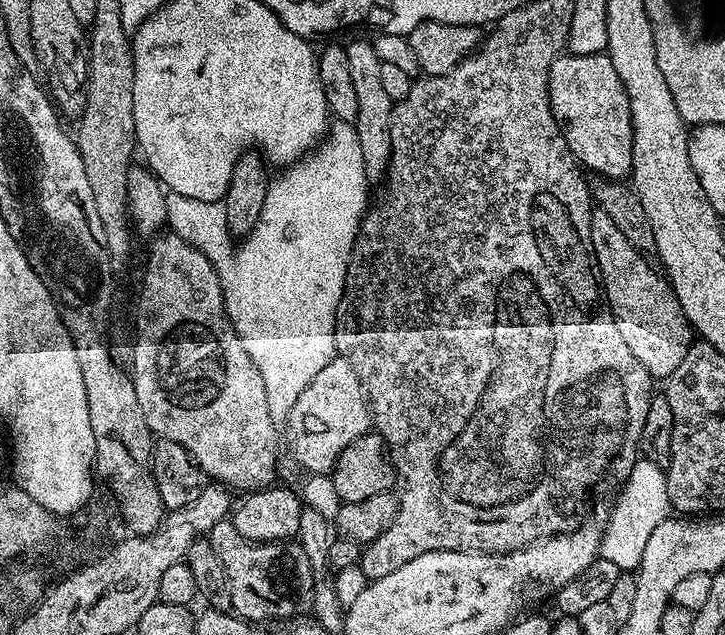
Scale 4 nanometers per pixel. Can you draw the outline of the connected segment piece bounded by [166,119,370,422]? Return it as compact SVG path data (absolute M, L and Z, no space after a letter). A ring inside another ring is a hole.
M333 119L327 136L308 155L303 156L295 164L289 164L279 175L280 177L277 180L275 177L269 183L266 190L266 202L262 202L262 214L258 214L258 222L252 232L249 232L239 241L240 249L237 252L232 249L234 237L228 230L226 210L223 203L202 202L198 198L186 198L182 194L171 194L166 202L166 214L168 215L166 224L171 232L178 234L178 238L182 238L190 246L198 249L214 266L222 286L224 309L228 312L228 317L238 334L238 338L242 338L242 346L246 346L246 354L250 354L250 362L254 362L254 366L258 366L258 374L262 374L262 386L266 386L266 406L270 406L270 414L273 420L284 422L287 421L290 410L294 410L294 402L298 402L298 394L302 394L302 390L306 390L306 386L310 386L310 382L318 374L318 370L322 370L338 356L336 351L336 311L344 293L348 261L352 259L352 247L356 241L356 235L360 232L360 223L364 221L364 214L370 207L370 199L368 200L370 182L366 178L366 170L362 162L362 146L358 146L356 125Z

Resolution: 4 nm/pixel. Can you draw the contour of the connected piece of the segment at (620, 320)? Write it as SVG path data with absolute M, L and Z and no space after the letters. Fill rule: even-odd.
M598 206L593 207L590 218L590 242L594 246L596 255L596 271L600 277L602 291L612 312L614 322L618 326L618 334L622 334L626 346L630 346L630 354L642 362L649 376L653 378L667 378L674 370L678 370L678 362L686 358L686 350L694 343L694 329L684 316L682 306L674 294L671 284L668 283L667 275L658 273L652 269L652 264L647 255L639 252L636 247L625 238L622 230L614 226L614 218L603 212Z

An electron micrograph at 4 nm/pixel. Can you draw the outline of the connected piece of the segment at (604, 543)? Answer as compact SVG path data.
M637 459L632 473L623 481L620 490L620 498L616 502L612 518L608 524L603 525L604 536L600 539L599 559L614 562L614 566L621 570L635 570L642 562L642 553L646 550L650 534L654 534L654 529L662 526L662 522L673 511L668 497L668 478L665 469L659 468L649 460Z

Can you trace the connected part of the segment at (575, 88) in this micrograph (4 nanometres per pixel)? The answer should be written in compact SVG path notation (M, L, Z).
M604 52L598 54L582 54L574 56L571 54L561 54L558 59L550 66L550 74L548 75L548 97L550 98L550 106L556 121L560 123L562 134L566 138L566 142L570 146L573 156L576 157L579 167L587 170L589 173L597 172L595 175L600 178L607 178L613 182L623 181L625 178L631 177L632 174L632 115L630 114L630 98L626 94L626 86L622 86L622 78L618 76L618 70L614 70L614 62L610 62L610 58Z

